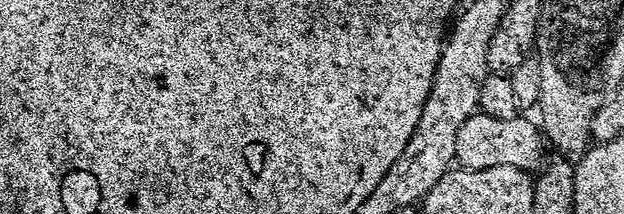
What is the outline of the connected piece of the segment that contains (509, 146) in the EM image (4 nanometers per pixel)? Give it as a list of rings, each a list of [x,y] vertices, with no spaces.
[[[475,111],[464,117],[463,120],[458,123],[453,134],[455,139],[454,160],[463,167],[506,164],[517,166],[519,169],[526,169],[528,171],[534,170],[536,166],[540,164],[540,130],[532,118],[531,122],[527,117],[515,116],[516,115],[504,115],[495,117],[491,113]]]

